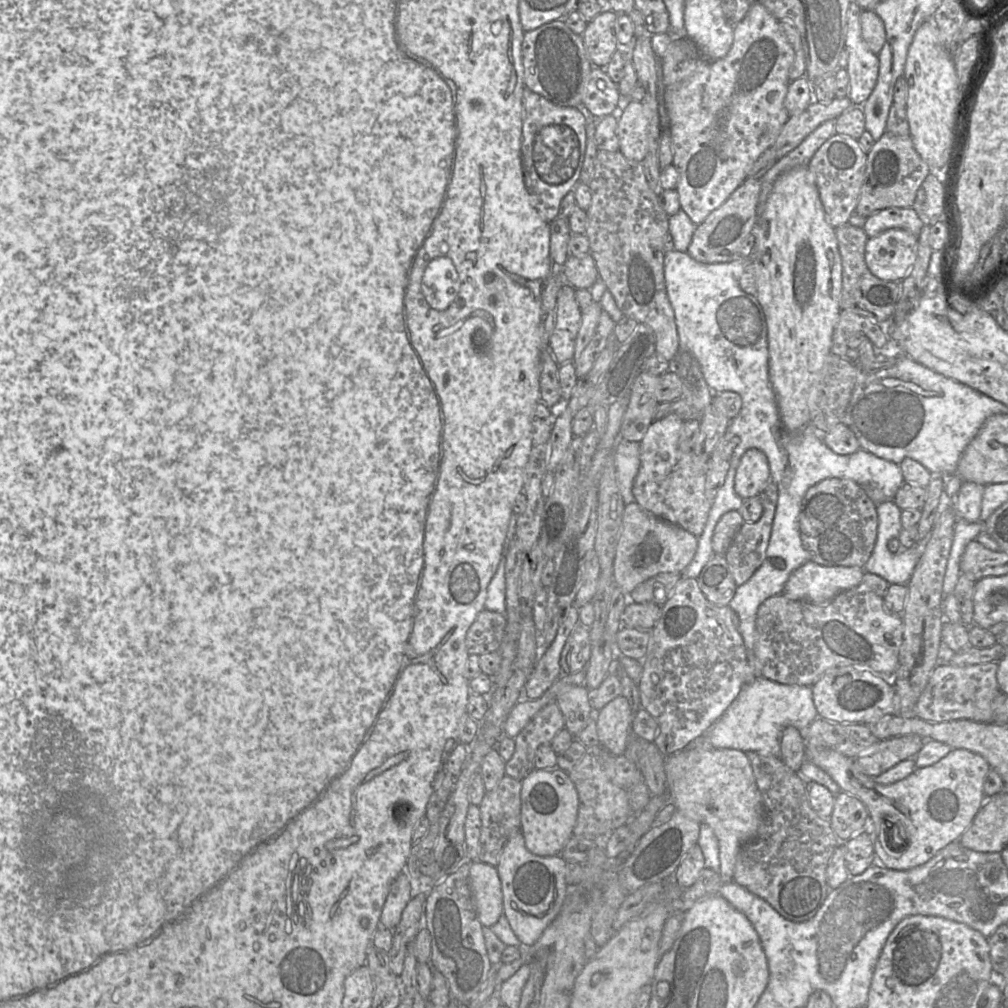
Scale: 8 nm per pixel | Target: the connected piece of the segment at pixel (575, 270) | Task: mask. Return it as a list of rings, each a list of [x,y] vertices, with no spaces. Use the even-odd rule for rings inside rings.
[[[590,253],[569,254],[562,268],[562,276],[575,289],[589,289],[599,278],[599,272]]]

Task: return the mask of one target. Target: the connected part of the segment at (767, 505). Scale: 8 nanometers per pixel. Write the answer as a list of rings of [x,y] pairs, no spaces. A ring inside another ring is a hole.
[[[770,481],[759,493],[763,513],[757,522],[745,522],[725,552],[735,584],[747,582],[766,559],[772,524],[778,503],[778,486]]]

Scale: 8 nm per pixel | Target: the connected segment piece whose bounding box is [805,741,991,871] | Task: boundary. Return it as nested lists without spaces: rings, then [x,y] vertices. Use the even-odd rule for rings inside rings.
[[[805,741],[805,749],[807,760],[824,770],[842,791],[856,796],[865,804],[870,815],[868,833],[872,837],[875,858],[881,865],[889,869],[905,871],[921,866],[948,844],[959,840],[986,800],[983,786],[991,767],[981,755],[966,749],[952,749],[935,764],[916,768],[906,778],[889,785],[879,784],[874,778],[866,775],[855,758],[847,757],[825,745],[813,745]],[[881,824],[899,836],[898,843],[888,848],[890,851],[884,851],[880,844]]]

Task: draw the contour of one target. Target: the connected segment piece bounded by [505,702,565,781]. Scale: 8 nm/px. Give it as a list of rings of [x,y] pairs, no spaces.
[[[556,702],[542,708],[514,738],[515,751],[505,765],[505,774],[522,781],[534,770],[534,757],[543,744],[550,744],[559,731],[564,729],[565,720]]]

